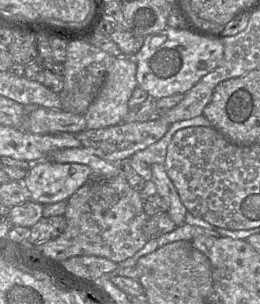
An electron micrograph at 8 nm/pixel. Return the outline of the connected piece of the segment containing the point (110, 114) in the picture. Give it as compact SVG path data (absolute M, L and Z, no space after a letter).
M119 56L115 58L97 96L85 112L86 129L95 130L124 122L130 108L128 101L138 87L136 80L137 64L133 58Z

